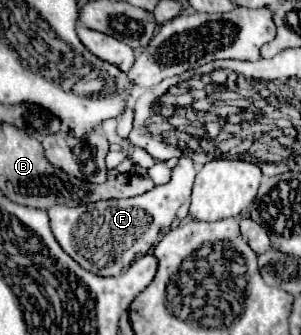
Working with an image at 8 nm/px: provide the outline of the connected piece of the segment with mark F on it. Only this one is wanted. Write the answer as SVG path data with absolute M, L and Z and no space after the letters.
M180 157L180 165L172 171L170 183L154 187L144 195L132 199L84 203L78 207L54 205L48 209L52 233L58 239L60 247L82 269L102 277L120 275L136 257L146 255L148 249L158 241L160 233L174 223L178 207L190 199L194 175L194 163L188 157Z

